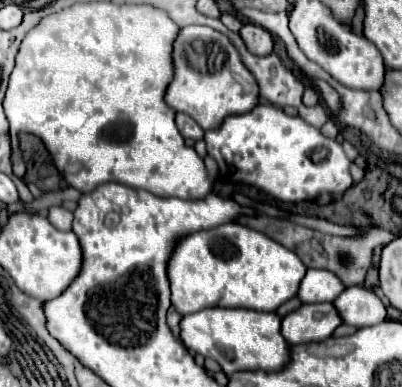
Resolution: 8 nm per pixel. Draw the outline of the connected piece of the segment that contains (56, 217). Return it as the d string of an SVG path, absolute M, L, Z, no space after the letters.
M54 206L48 212L50 222L58 228L58 230L72 230L72 212L64 210L62 206Z

